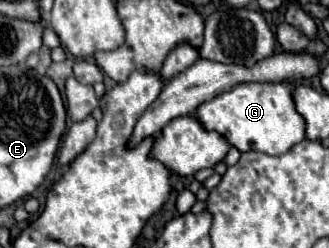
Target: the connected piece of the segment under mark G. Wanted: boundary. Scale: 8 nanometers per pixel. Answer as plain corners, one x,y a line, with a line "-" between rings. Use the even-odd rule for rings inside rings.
242,83
234,89
206,101
194,113
206,131
216,131
240,153
262,151
268,155
286,153
304,139
304,119
292,101
290,83

